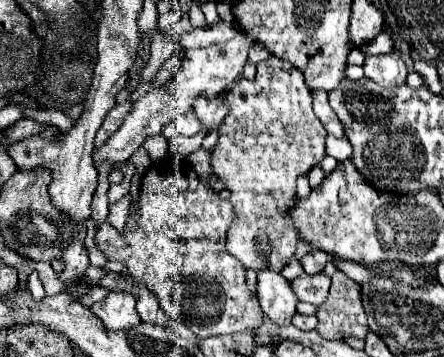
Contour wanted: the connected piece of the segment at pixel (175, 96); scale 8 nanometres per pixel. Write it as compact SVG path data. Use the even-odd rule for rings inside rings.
M241 31L235 39L231 39L227 43L215 43L215 45L209 45L209 47L187 49L183 59L181 59L181 65L179 65L179 71L177 71L175 79L165 83L159 89L151 89L141 99L137 99L129 117L125 117L121 129L117 133L113 133L105 141L105 145L93 149L95 167L99 167L101 163L115 165L115 163L127 161L141 147L141 143L147 137L161 135L161 129L163 129L165 123L169 123L173 117L193 109L197 97L219 97L219 93L229 91L229 87L243 73L243 65L247 61L247 53L249 53L251 45L253 45L253 41Z

